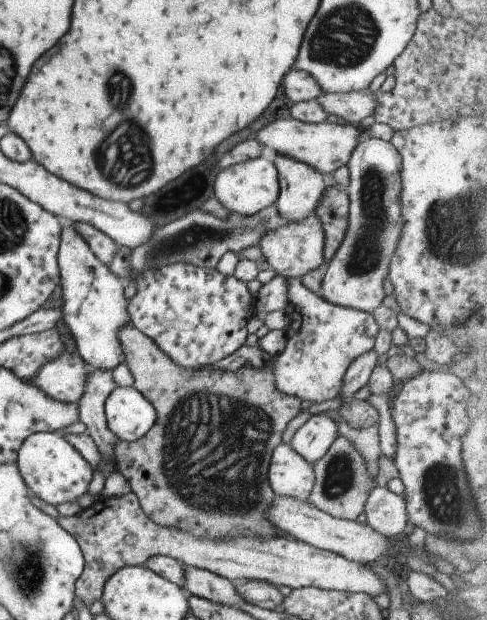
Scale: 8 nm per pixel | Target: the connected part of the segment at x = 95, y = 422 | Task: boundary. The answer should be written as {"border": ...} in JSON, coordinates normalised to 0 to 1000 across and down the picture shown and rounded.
{"border":[[[181,594],[181,605],[177,605],[177,621],[168,627],[168,640],[160,644],[160,677],[168,681],[175,689],[175,697],[181,705],[193,713],[193,718],[201,721],[205,727],[205,753],[197,760],[187,760],[187,777],[181,784],[181,795],[185,802],[197,802],[205,798],[209,792],[209,784],[218,771],[236,758],[236,739],[234,731],[230,731],[230,721],[234,715],[242,711],[240,705],[222,692],[218,685],[218,676],[211,665],[211,650],[222,635],[240,623],[234,615],[230,615],[228,598],[201,598]]]}

